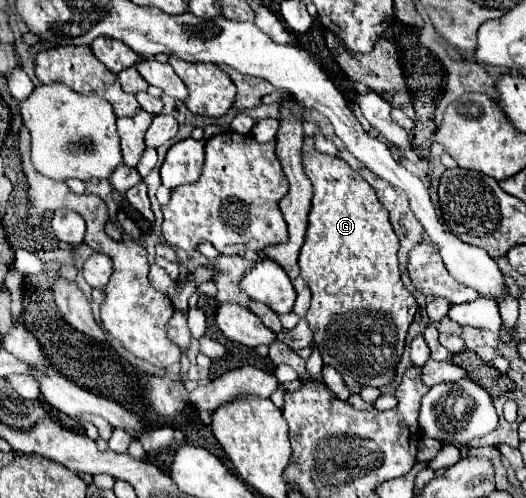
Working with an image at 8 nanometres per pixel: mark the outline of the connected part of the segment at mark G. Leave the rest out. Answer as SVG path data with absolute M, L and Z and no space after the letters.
M307 137L303 145L303 167L313 183L313 207L309 213L305 243L299 251L299 267L301 277L311 289L307 321L315 335L315 345L321 351L323 365L341 373L349 393L359 393L365 385L379 389L395 379L395 369L405 349L405 335L417 311L413 295L401 283L397 265L399 239L389 223L387 209L383 209L375 191L359 175L359 171L353 171L339 157L315 151L311 137Z

